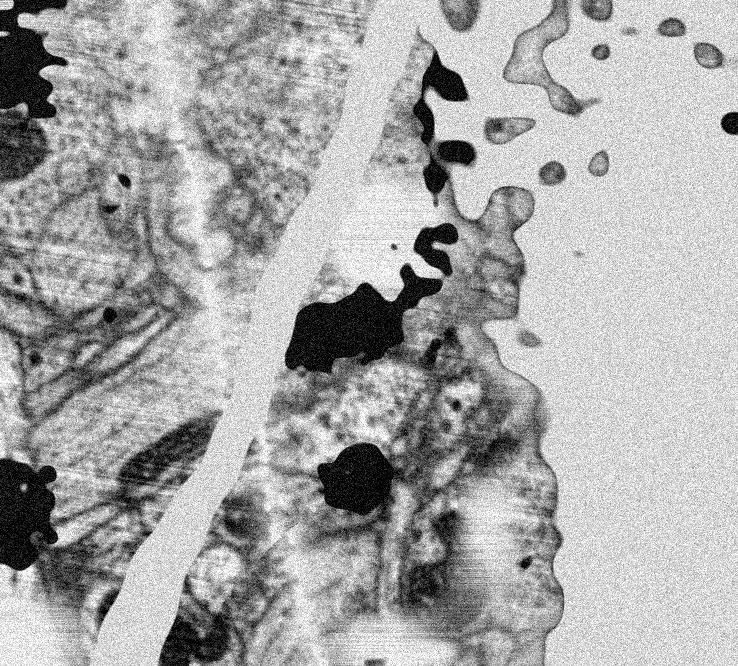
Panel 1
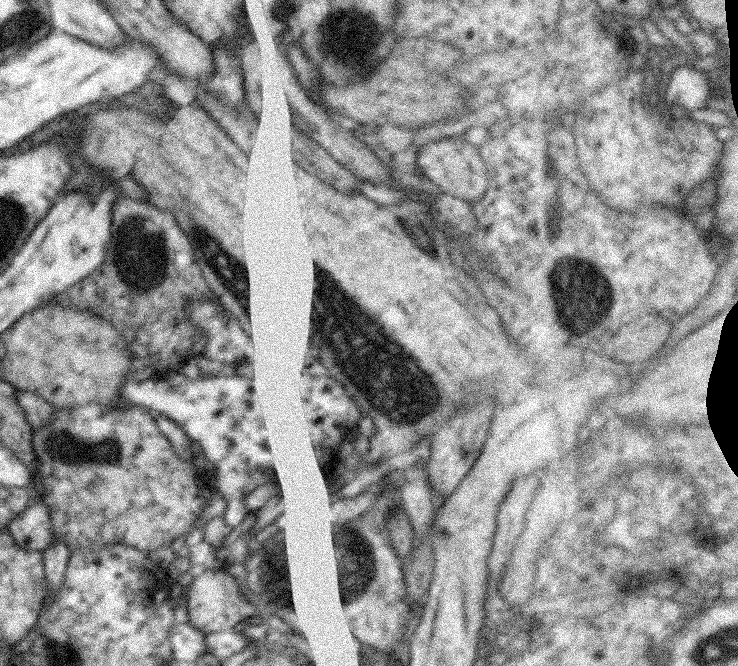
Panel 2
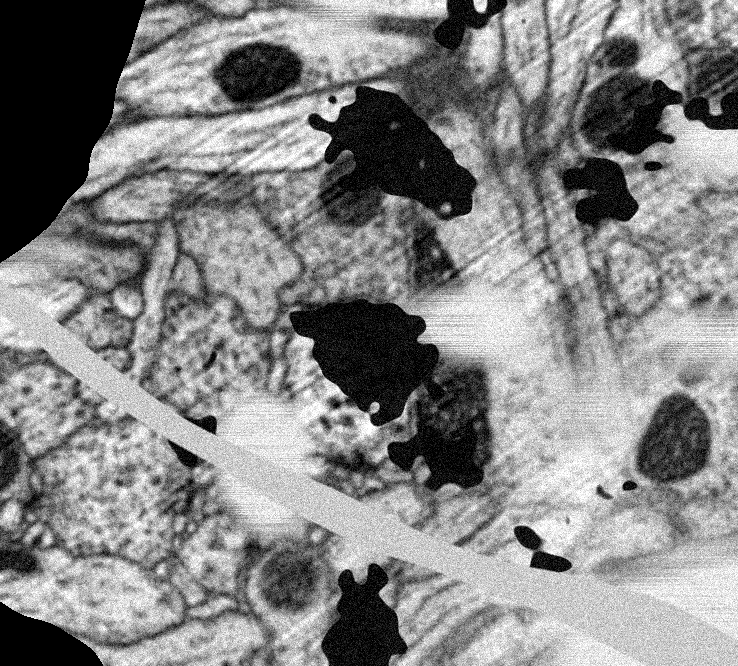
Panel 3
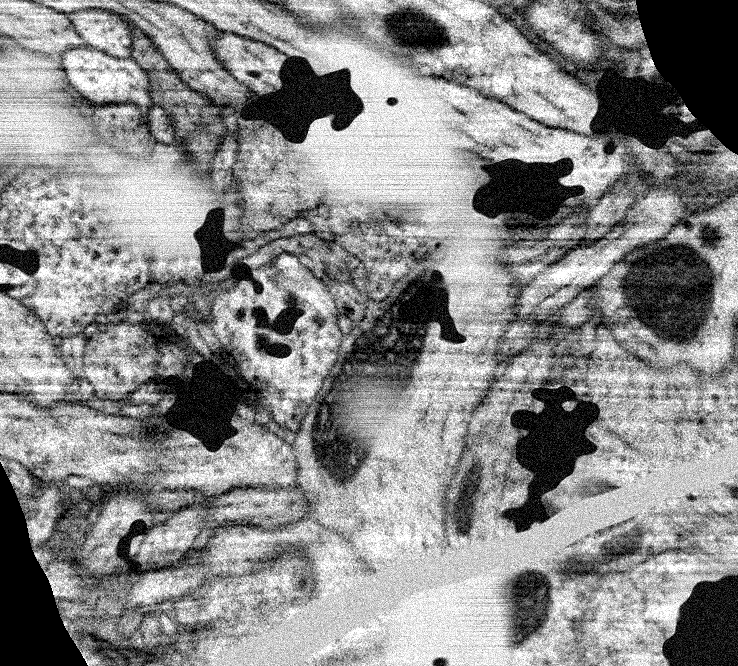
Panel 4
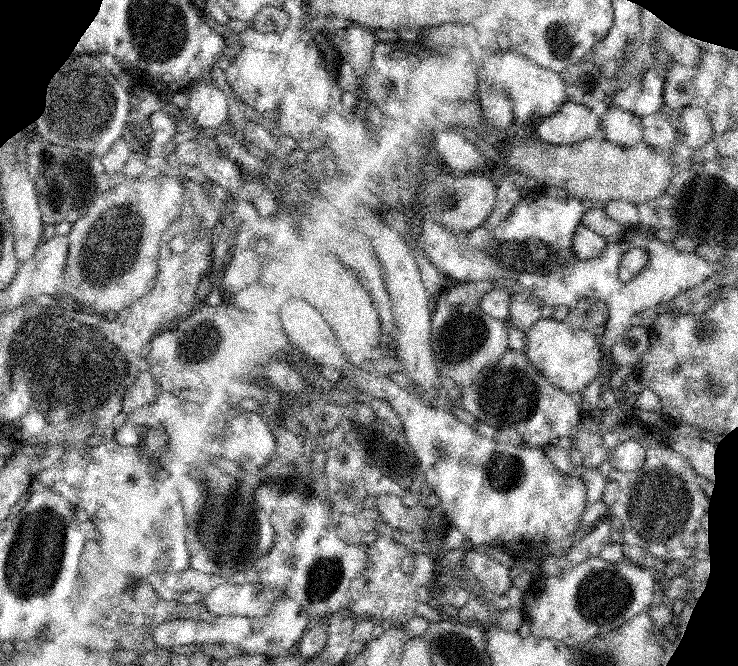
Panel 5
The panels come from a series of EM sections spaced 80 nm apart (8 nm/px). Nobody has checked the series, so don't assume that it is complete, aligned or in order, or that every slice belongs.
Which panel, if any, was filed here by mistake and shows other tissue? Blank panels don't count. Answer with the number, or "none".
5

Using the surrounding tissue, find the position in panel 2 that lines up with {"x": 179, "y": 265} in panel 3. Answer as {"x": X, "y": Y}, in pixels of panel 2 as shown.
{"x": 30, "y": 415}

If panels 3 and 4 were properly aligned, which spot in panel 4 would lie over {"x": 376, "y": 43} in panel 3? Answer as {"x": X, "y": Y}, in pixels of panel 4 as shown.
{"x": 528, "y": 78}

